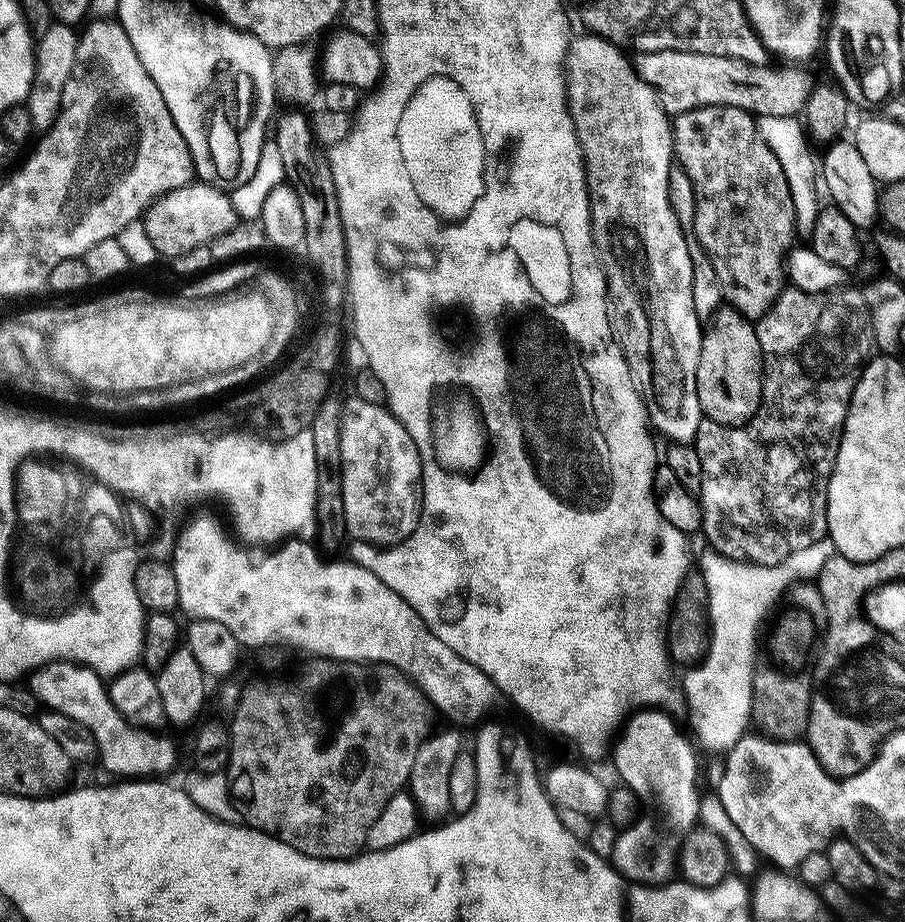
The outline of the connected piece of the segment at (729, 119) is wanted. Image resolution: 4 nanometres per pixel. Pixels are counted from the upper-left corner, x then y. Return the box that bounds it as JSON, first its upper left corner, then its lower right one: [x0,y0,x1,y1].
[672,106,798,322]

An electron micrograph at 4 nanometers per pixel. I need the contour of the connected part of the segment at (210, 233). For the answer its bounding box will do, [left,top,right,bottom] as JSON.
[142,182,238,258]

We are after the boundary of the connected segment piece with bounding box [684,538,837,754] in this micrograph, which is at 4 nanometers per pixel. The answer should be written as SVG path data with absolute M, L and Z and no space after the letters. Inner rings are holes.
M831 538L814 542L806 550L798 550L780 564L754 564L743 559L730 560L716 552L700 556L700 572L708 591L706 620L712 623L712 637L706 640L706 651L695 666L684 676L684 696L688 699L688 716L692 719L695 739L708 752L727 754L749 731L752 715L752 674L758 663L756 631L764 615L797 582L808 582L819 577L822 566L837 555Z

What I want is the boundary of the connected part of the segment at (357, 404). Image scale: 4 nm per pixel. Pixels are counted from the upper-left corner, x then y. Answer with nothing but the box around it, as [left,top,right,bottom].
[342,398,421,546]

